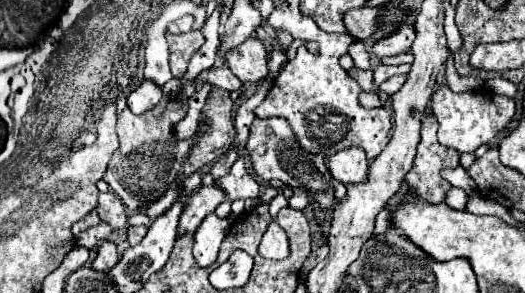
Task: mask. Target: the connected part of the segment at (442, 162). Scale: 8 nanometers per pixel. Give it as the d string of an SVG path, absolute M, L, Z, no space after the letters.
M431 114L425 116L413 170L405 176L407 186L427 202L443 202L445 192L451 188L451 184L441 178L441 170L457 166L459 152L449 150L437 142L437 120Z

